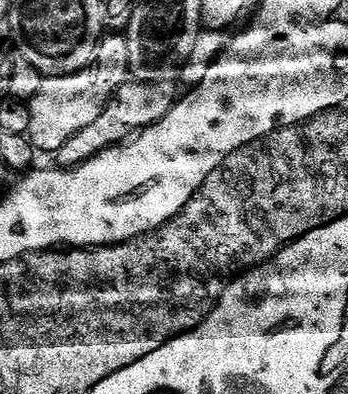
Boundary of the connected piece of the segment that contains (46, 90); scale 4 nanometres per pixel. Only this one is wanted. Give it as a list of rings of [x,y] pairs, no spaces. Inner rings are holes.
[[[108,33],[100,40],[95,61],[86,69],[73,75],[50,75],[45,77],[35,97],[27,100],[30,109],[28,138],[37,152],[55,153],[74,137],[74,133],[86,129],[106,109],[112,95],[129,82],[130,45],[120,33]]]

